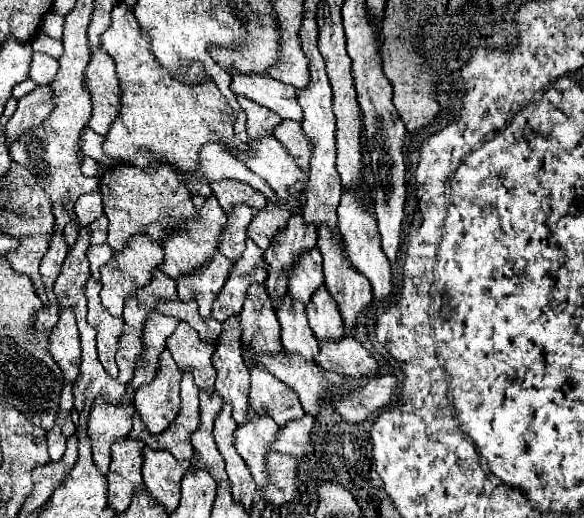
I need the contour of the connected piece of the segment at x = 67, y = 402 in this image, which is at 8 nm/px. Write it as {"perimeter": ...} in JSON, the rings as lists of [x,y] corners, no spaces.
{"perimeter":[[[67,383],[63,387],[63,393],[61,393],[61,409],[59,409],[59,417],[61,421],[67,421],[69,415],[71,415],[71,409],[73,409],[73,385]]]}

